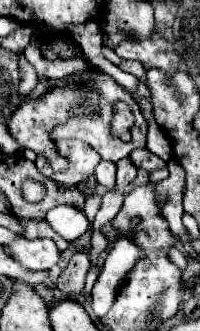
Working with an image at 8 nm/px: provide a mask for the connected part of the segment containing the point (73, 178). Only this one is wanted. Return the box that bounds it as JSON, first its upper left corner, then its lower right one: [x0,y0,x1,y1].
[36,139,102,188]

